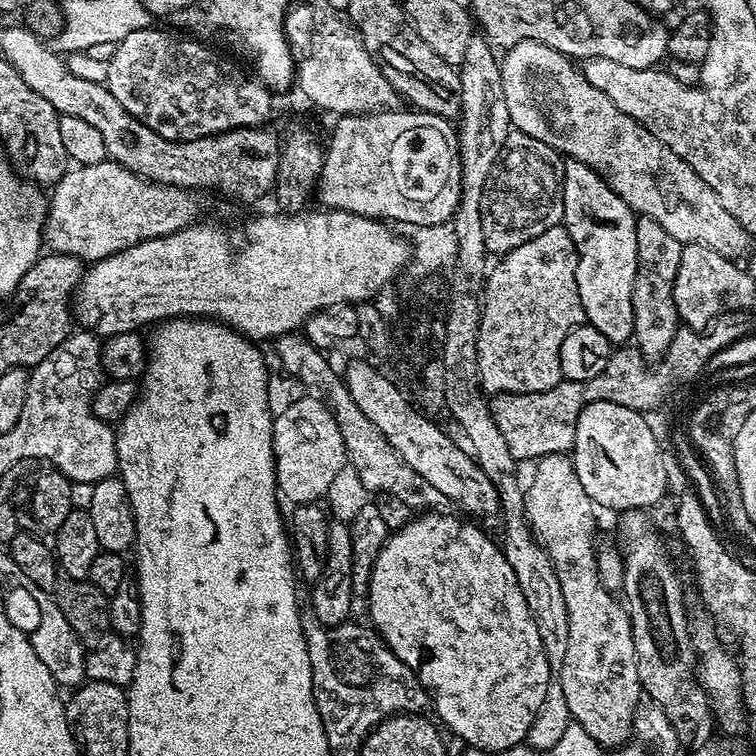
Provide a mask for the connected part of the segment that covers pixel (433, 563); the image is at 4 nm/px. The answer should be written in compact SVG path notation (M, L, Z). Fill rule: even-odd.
M428 510L389 535L381 546L381 552L377 554L377 560L370 574L366 595L368 616L372 619L373 626L371 627L375 629L387 648L400 659L401 663L410 666L410 670L416 673L416 677L420 679L420 685L429 694L431 707L436 707L437 714L444 719L443 727L445 729L448 727L454 735L461 736L465 745L482 748L488 754L499 754L502 750L521 743L527 737L530 722L534 722L534 714L538 714L538 706L542 706L542 698L546 698L546 686L554 679L554 673L547 664L542 640L538 636L537 627L534 626L534 618L531 617L526 598L523 597L522 587L518 584L518 578L504 556L503 547L497 541L495 544L476 525L479 523L468 518L463 519L447 516L444 510Z

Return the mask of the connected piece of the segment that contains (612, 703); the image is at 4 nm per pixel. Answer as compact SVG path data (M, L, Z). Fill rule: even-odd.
M559 452L558 454L550 454L549 456L540 457L535 465L536 473L532 476L532 485L527 485L525 500L525 514L528 523L531 525L535 538L543 545L548 556L552 559L554 570L557 572L558 582L561 583L562 595L566 600L566 612L569 615L569 642L567 643L567 651L565 661L559 670L558 679L562 682L562 694L566 694L566 706L570 706L570 714L573 721L582 726L582 730L586 730L586 734L590 734L590 738L594 738L594 742L598 742L602 747L609 750L621 747L629 743L630 737L633 735L633 720L635 718L636 709L642 704L642 689L640 679L638 678L638 666L636 665L636 655L634 654L634 638L632 637L632 620L628 617L627 607L619 599L615 600L613 593L605 588L604 583L600 580L600 571L598 570L598 562L596 554L598 551L598 543L596 544L596 512L597 509L592 503L592 499L586 494L586 490L582 490L582 482L578 482L578 474L572 468L571 455Z

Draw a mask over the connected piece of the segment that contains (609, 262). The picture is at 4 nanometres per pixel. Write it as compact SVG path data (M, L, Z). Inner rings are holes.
M568 160L564 165L564 218L562 227L570 234L578 254L578 292L587 323L593 324L613 346L624 346L633 339L634 330L634 274L638 268L637 213L608 185L607 180L588 164Z

